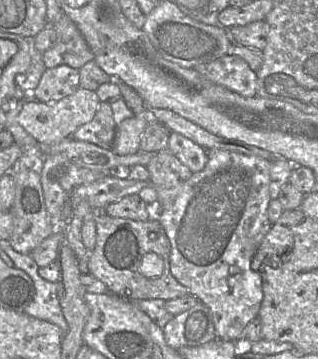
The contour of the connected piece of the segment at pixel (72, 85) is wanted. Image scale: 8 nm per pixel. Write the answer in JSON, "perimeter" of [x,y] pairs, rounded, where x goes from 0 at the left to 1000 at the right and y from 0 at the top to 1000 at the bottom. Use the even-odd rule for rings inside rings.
{"perimeter":[[[192,181],[145,192],[97,270],[138,287],[173,287],[220,267],[252,245],[245,192]]]}

